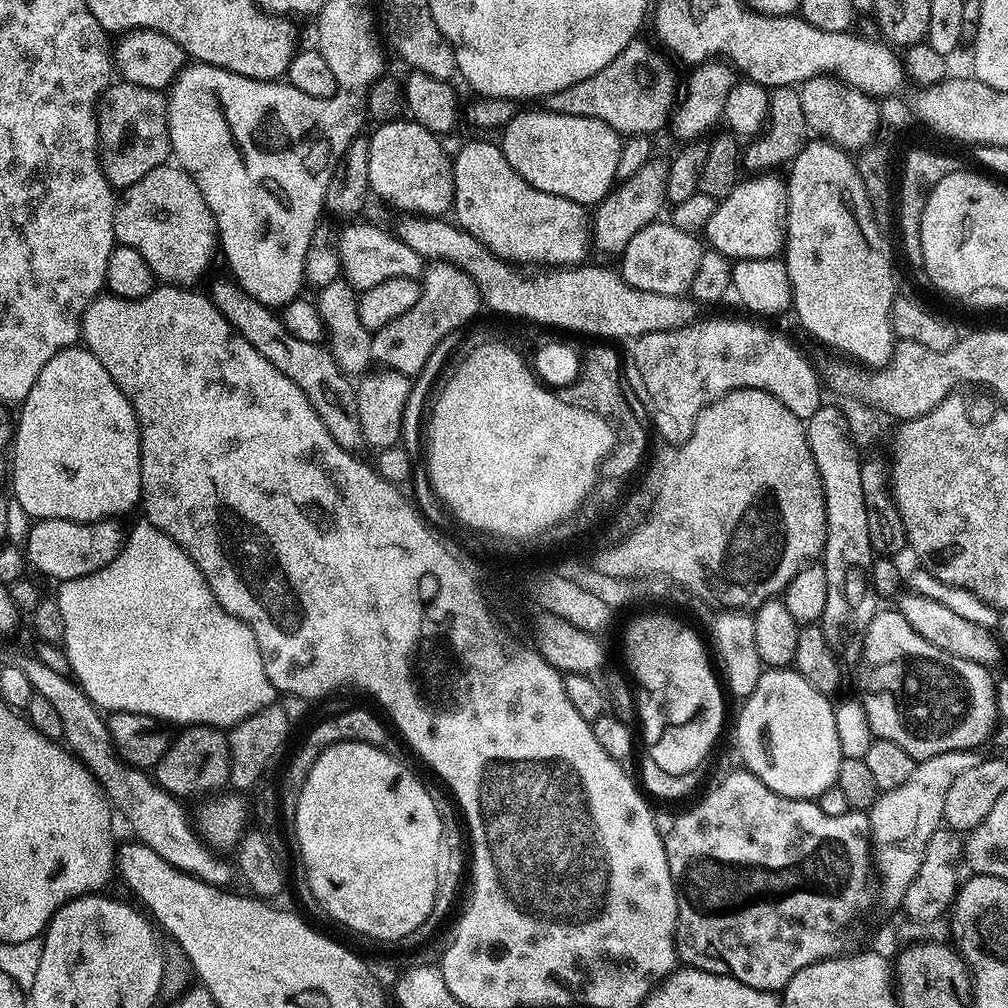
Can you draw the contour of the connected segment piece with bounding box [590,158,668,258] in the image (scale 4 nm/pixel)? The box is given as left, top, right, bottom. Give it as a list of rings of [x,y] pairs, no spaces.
[[[653,158],[648,161],[638,174],[619,181],[608,193],[605,200],[595,205],[590,216],[590,244],[604,256],[619,258],[623,256],[630,238],[638,234],[647,224],[657,223],[660,207],[665,207],[664,191],[666,190],[666,174],[668,169],[665,161]]]

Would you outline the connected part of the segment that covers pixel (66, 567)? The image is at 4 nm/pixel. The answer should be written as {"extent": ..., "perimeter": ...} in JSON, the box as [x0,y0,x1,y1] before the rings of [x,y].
{"extent":[22,519,125,582],"perimeter":[[[115,519],[96,520],[92,524],[83,524],[73,520],[36,520],[29,527],[28,538],[23,541],[22,551],[27,563],[32,564],[44,576],[55,582],[82,578],[86,574],[94,574],[94,570],[102,570],[114,558],[118,558],[120,549],[124,547],[125,533]]]}

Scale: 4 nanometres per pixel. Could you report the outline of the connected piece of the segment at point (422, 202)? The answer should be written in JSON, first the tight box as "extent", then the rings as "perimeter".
{"extent":[368,118,456,217],"perimeter":[[[396,118],[384,123],[388,124],[368,136],[371,195],[381,196],[406,214],[443,217],[447,213],[444,211],[452,208],[456,191],[452,177],[453,157],[440,145],[441,137],[411,118]]]}

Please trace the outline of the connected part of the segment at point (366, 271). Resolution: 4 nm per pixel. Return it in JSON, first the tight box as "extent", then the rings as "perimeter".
{"extent":[338,224,426,293],"perimeter":[[[352,224],[339,235],[338,249],[340,267],[343,277],[356,289],[357,293],[370,290],[370,286],[378,286],[378,282],[386,282],[390,278],[417,279],[423,273],[426,264],[406,242],[402,242],[391,231],[379,228],[376,224]]]}

